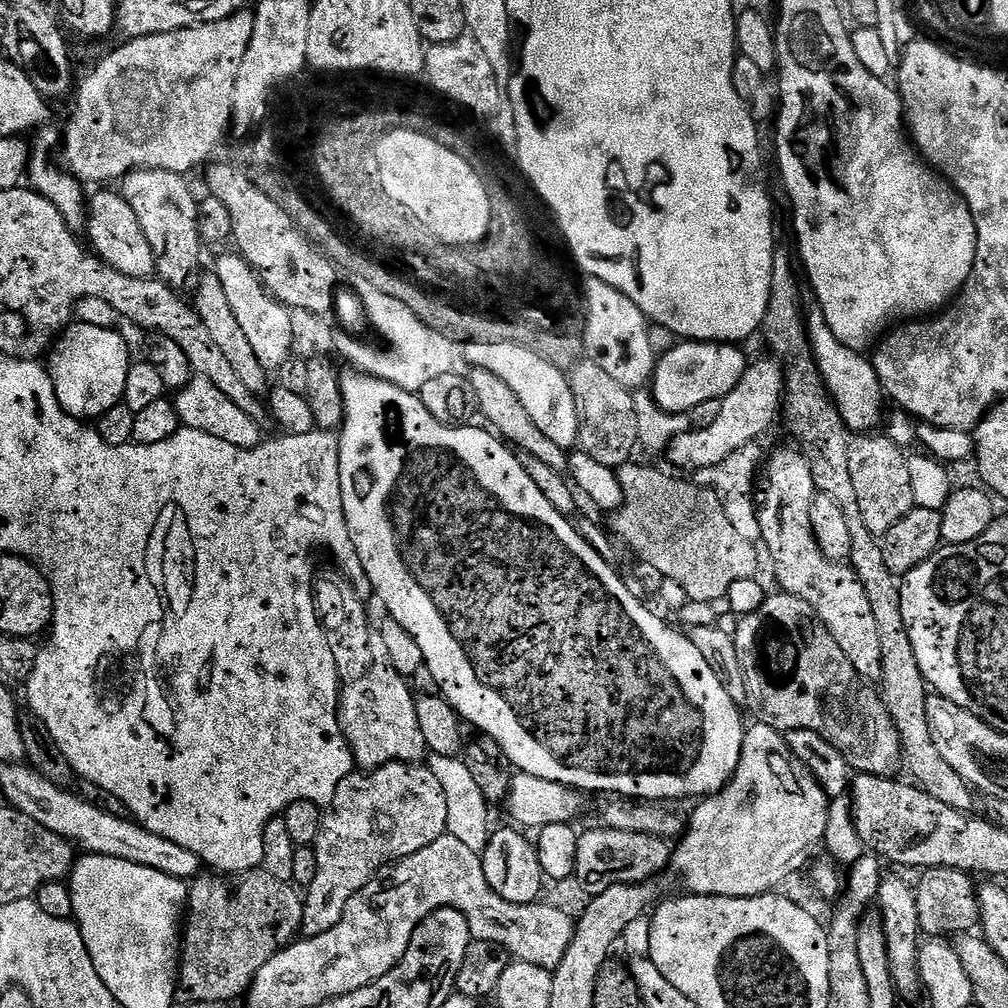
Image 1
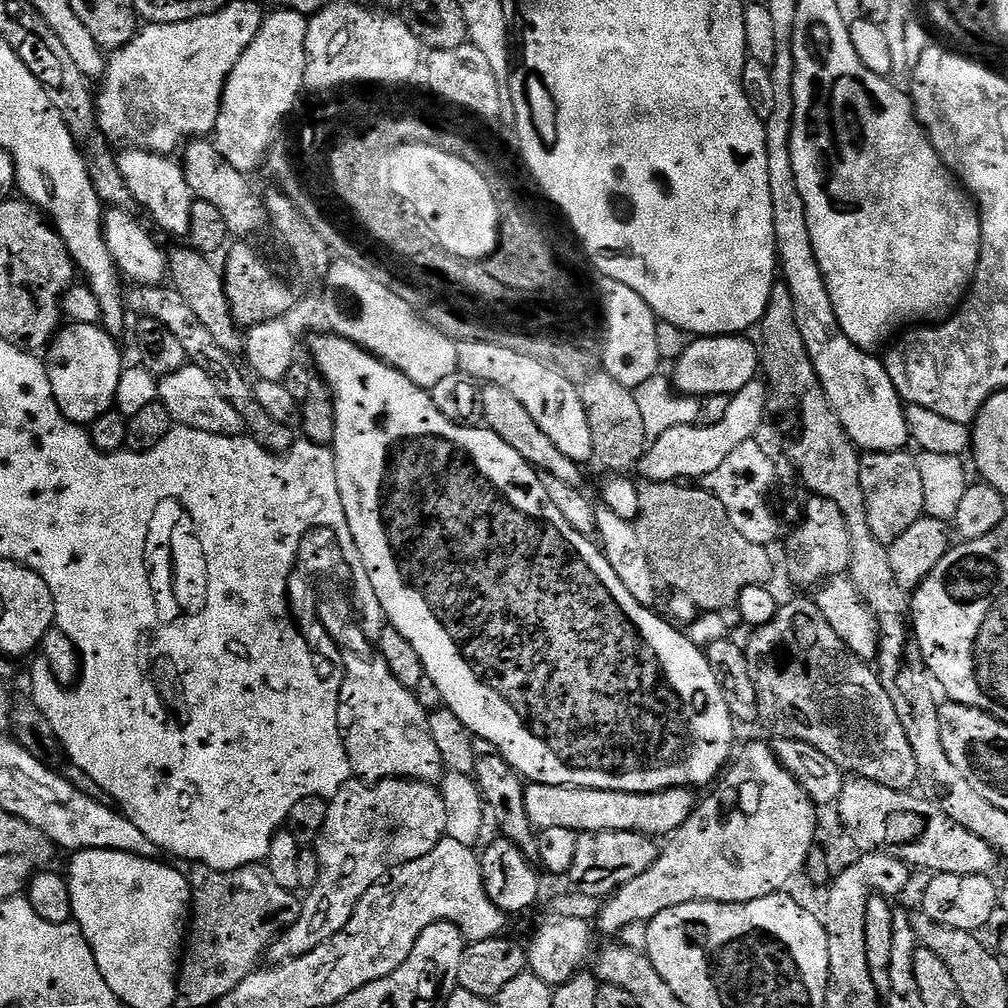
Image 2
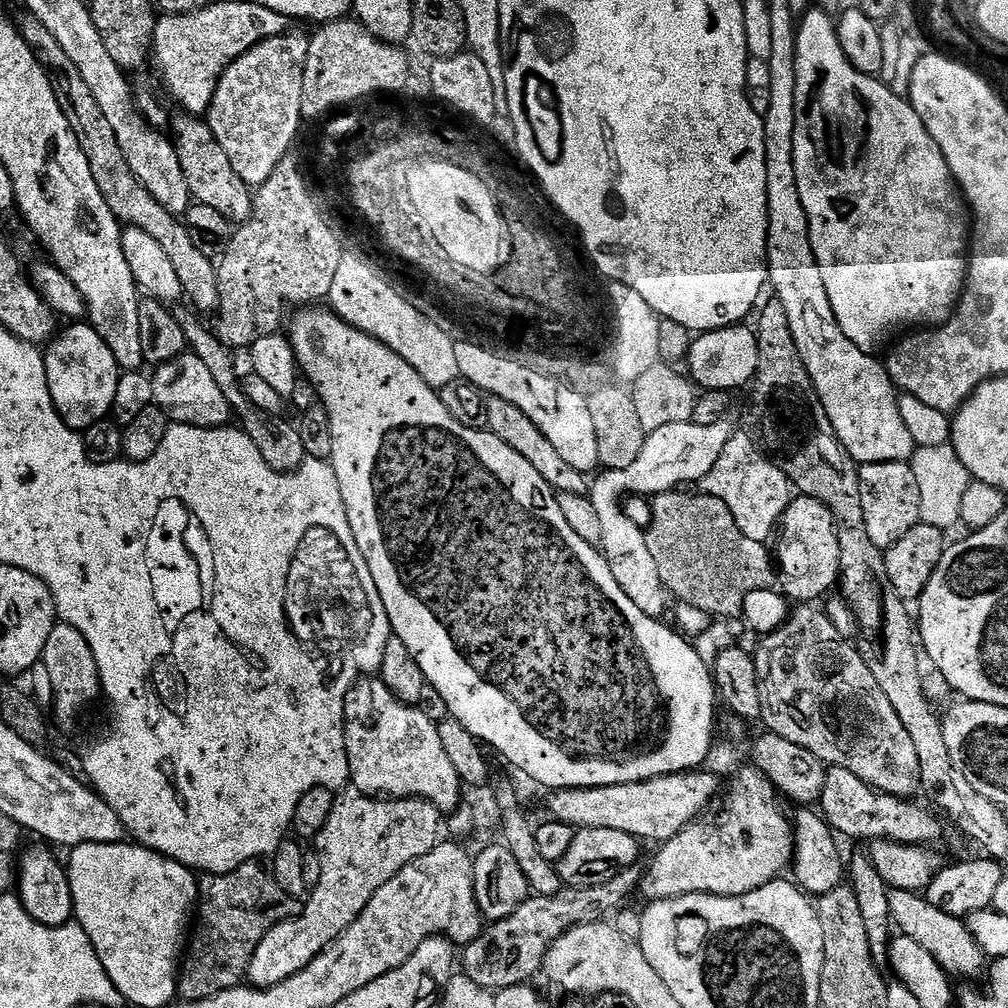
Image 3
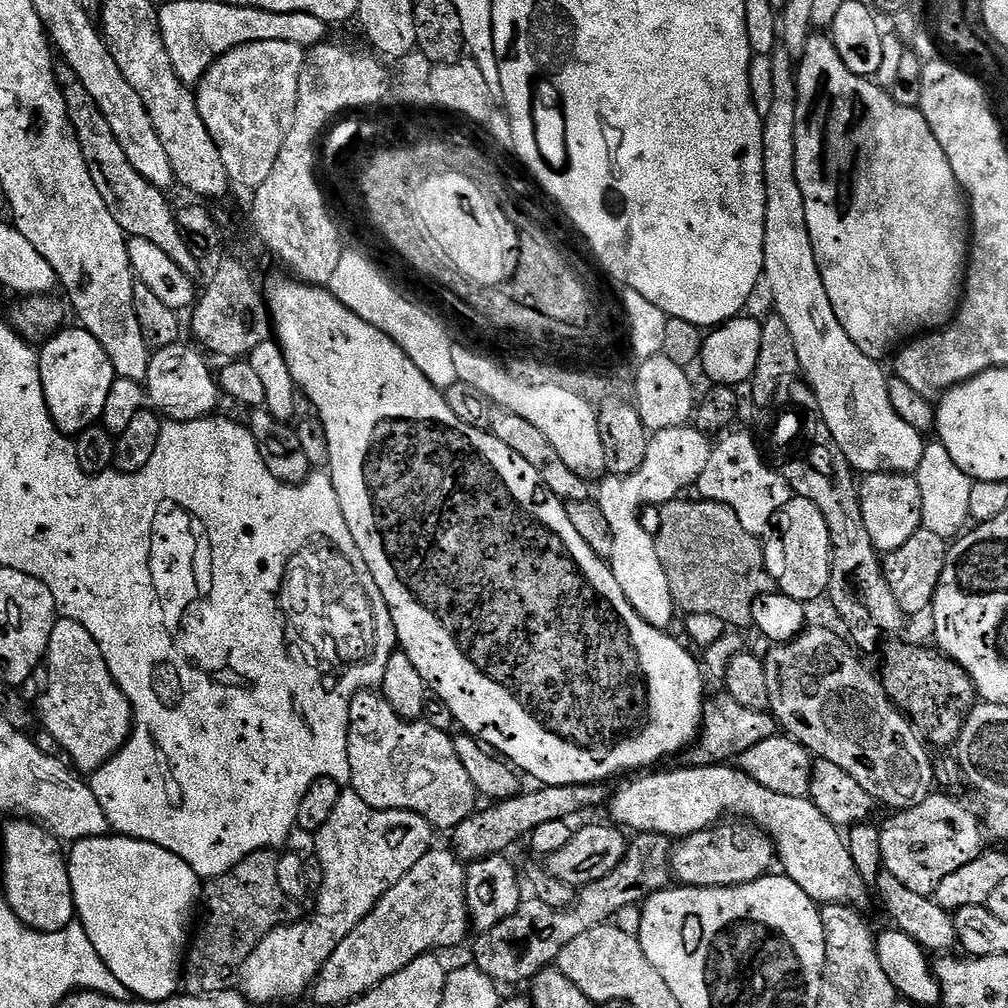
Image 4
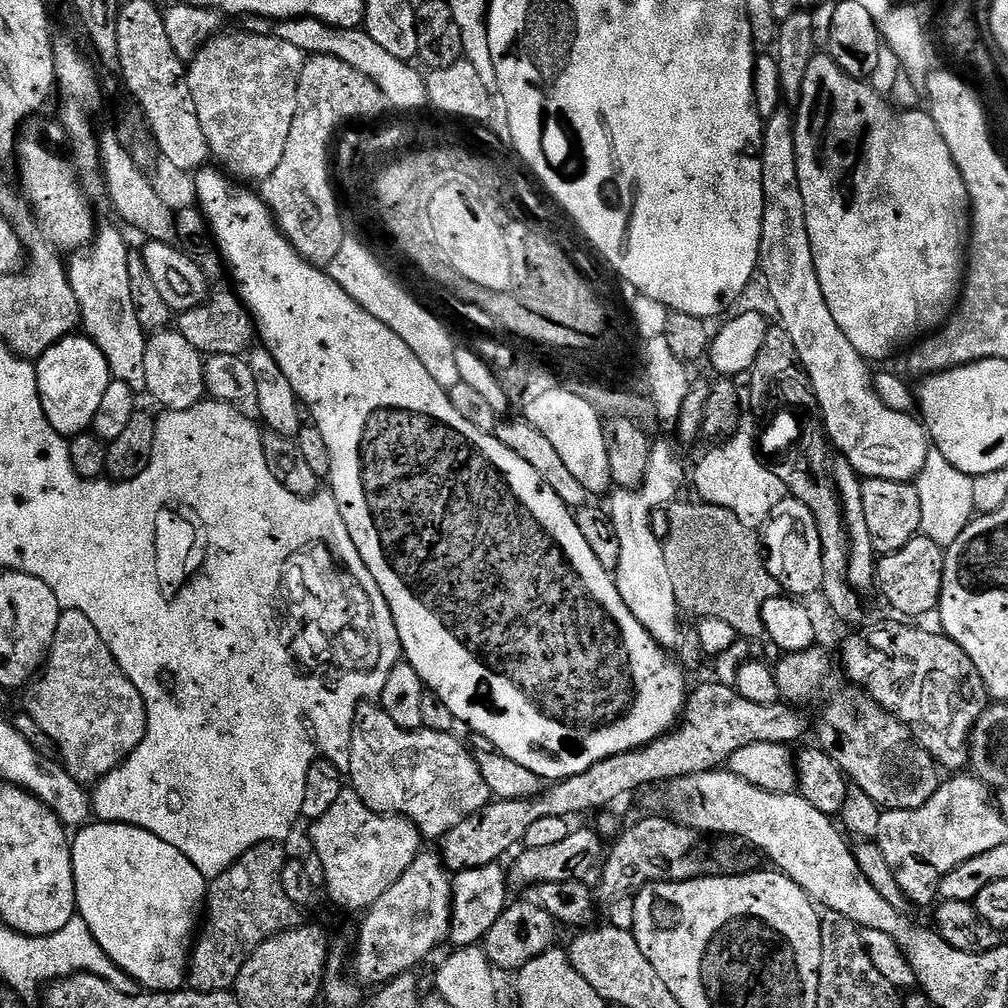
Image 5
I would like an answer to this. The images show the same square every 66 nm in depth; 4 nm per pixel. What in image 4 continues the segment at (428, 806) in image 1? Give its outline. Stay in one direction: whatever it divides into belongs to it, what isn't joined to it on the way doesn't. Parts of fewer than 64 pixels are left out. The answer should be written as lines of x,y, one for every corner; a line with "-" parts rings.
351,790
341,791
338,802
334,805
334,811
330,813
330,819
326,826
322,826
314,834
316,848
314,854
321,860
322,884
315,893
316,905
312,908
308,920
301,918
295,924
282,924
275,928
246,958
246,962
240,967
238,973
238,991
241,996
248,999
249,1005
256,1004
284,1004
287,1000
296,1000
300,995
311,989
316,975
322,970
322,966
338,950
338,946
374,910
378,901
400,881
403,876
420,861
426,853
433,851
432,835
434,829
426,818
422,818
417,812
406,810
394,810
393,808
371,808
358,794

